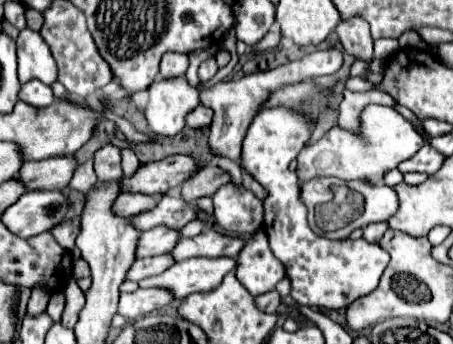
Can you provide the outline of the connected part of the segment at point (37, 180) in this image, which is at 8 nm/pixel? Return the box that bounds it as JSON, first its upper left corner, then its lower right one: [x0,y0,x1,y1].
[20,155,78,189]

